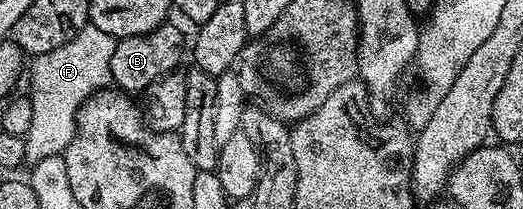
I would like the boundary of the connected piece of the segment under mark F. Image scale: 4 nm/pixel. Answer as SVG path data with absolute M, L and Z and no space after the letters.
M87 24L76 33L74 40L68 41L54 52L43 53L36 57L30 65L30 99L33 112L33 121L27 135L24 137L26 147L25 162L33 165L46 157L62 155L66 146L72 142L76 134L76 113L93 93L99 92L111 82L110 59L113 58L117 40L104 31Z

